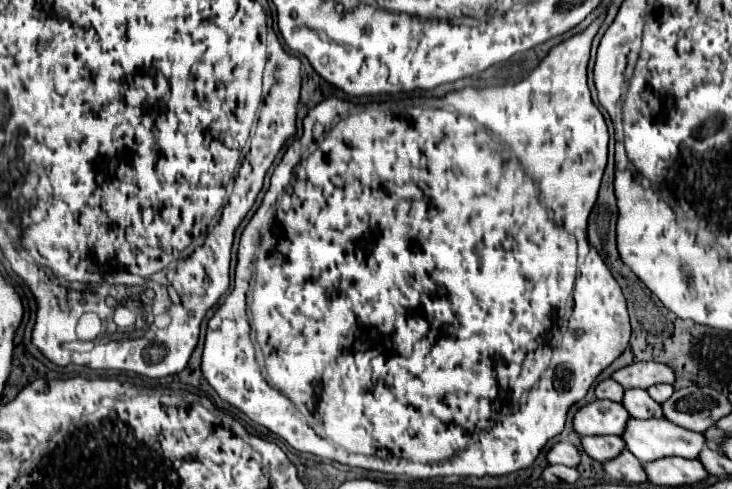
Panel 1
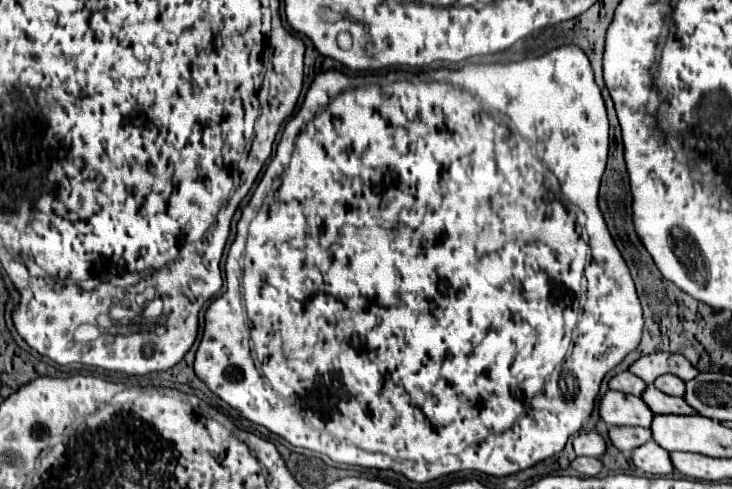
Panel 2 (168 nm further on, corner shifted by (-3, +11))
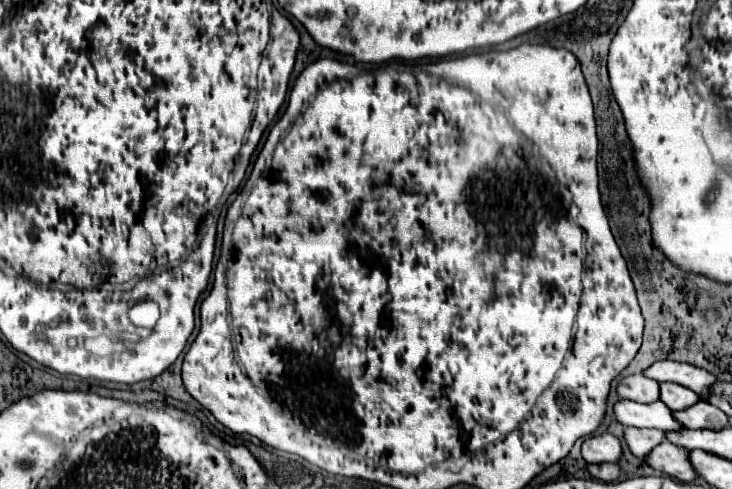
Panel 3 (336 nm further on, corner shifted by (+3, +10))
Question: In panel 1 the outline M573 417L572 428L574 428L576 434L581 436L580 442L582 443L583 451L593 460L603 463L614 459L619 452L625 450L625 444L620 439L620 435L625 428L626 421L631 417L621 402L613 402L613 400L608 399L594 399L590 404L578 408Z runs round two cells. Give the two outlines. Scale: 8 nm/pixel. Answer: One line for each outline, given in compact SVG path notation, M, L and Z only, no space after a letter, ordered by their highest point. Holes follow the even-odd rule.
M594 399L576 410L572 420L574 432L581 437L595 435L621 435L629 420L626 407L621 402Z
M595 435L580 438L581 447L593 460L598 463L606 462L618 456L619 452L625 450L625 444L620 439L620 435Z

